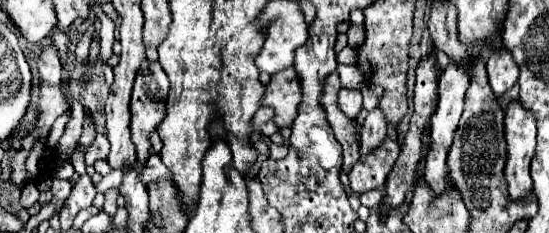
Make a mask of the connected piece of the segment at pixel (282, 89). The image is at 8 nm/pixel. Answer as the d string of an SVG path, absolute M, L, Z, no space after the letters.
M286 69L282 73L276 73L262 97L262 105L268 105L274 109L274 123L278 127L290 127L296 119L296 109L300 103L300 83L296 79L294 69Z

